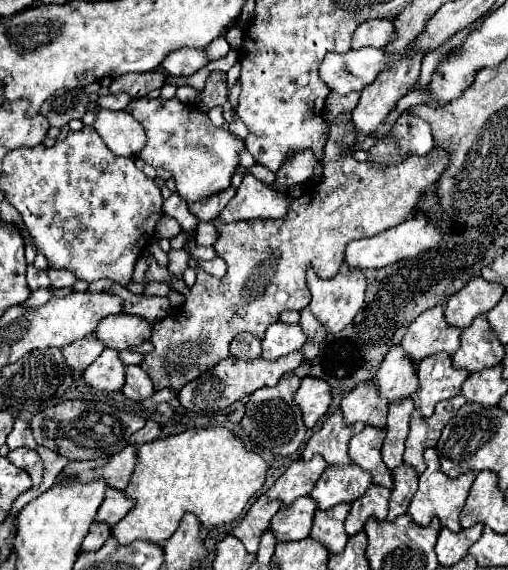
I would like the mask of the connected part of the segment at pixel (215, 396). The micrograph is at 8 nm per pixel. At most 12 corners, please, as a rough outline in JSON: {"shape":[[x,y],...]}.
{"shape":[[226,357],[180,389],[182,407],[216,413],[272,387],[304,361]]}

